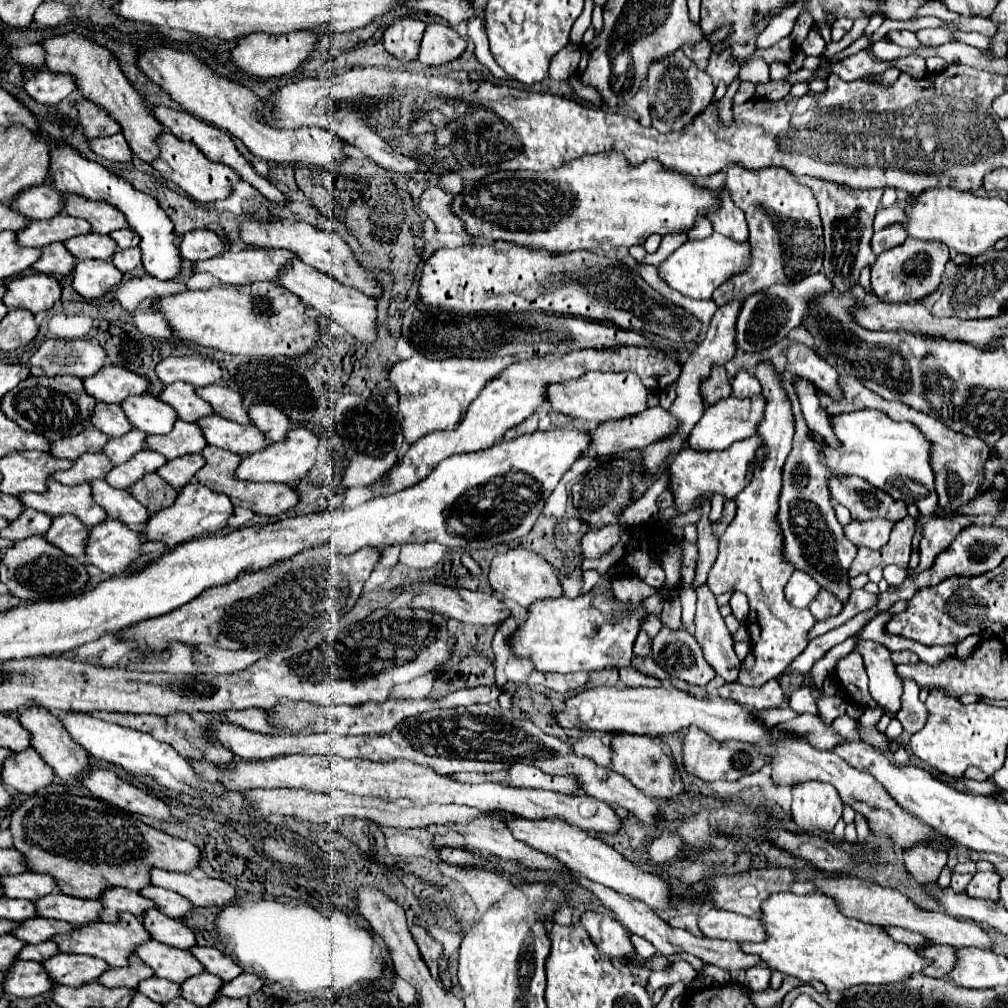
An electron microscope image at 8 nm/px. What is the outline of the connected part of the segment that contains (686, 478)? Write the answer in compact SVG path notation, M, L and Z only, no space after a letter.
M753 436L747 440L741 440L737 444L731 444L727 450L711 450L711 452L699 452L693 448L683 448L669 464L669 476L675 496L675 506L679 512L687 512L691 508L691 502L705 494L719 492L725 498L735 498L753 478L755 466L757 466L757 450L763 446L761 436Z

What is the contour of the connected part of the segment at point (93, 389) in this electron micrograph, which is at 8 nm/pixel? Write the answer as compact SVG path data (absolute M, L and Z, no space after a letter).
M105 364L97 374L83 380L85 392L107 404L121 402L129 394L143 394L147 386L149 382L145 382L145 378L113 364Z

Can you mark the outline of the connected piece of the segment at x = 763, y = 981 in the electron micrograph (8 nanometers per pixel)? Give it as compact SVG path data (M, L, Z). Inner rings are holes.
M755 966L747 970L747 978L745 978L745 986L751 990L765 990L769 986L769 978L771 972L765 966Z

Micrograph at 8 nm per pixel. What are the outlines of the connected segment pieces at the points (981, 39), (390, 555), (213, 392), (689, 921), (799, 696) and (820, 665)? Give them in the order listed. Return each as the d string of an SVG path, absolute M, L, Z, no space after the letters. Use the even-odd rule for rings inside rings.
M956 31L954 36L955 41L963 42L970 46L979 48L982 51L987 50L992 43L991 38L977 32Z
M387 546L387 548L383 548L383 550L381 550L381 560L379 560L379 564L385 566L385 568L395 566L395 564L397 564L397 558L399 558L399 550L401 550L401 546Z
M209 384L203 388L197 388L197 394L203 400L207 400L213 406L213 412L217 412L219 416L239 424L249 424L245 406L241 404L241 394L237 394L235 390L221 384Z
M685 914L685 916L677 916L677 918L671 918L669 920L671 926L677 926L677 928L685 928L689 930L691 934L697 934L697 936L703 936L699 926L697 926L697 914Z
M801 686L797 692L793 692L793 696L791 696L791 700L789 700L789 708L795 710L797 714L801 714L801 712L817 714L815 700L813 700L813 696L809 694L809 688L807 688L807 686Z
M849 637L844 642L830 649L821 659L819 659L811 669L811 678L817 688L823 686L823 680L835 669L839 660L855 649L854 637Z

